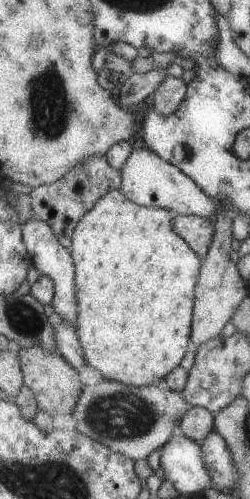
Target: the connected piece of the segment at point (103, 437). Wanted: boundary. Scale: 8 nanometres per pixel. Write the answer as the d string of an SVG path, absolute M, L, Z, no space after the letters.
M106 380L103 384L87 386L80 398L79 406L73 416L76 418L76 429L85 436L124 454L134 461L150 458L161 447L166 446L175 436L175 429L181 424L190 410L190 404L179 391L164 391L158 384L150 387L130 387L120 382Z

